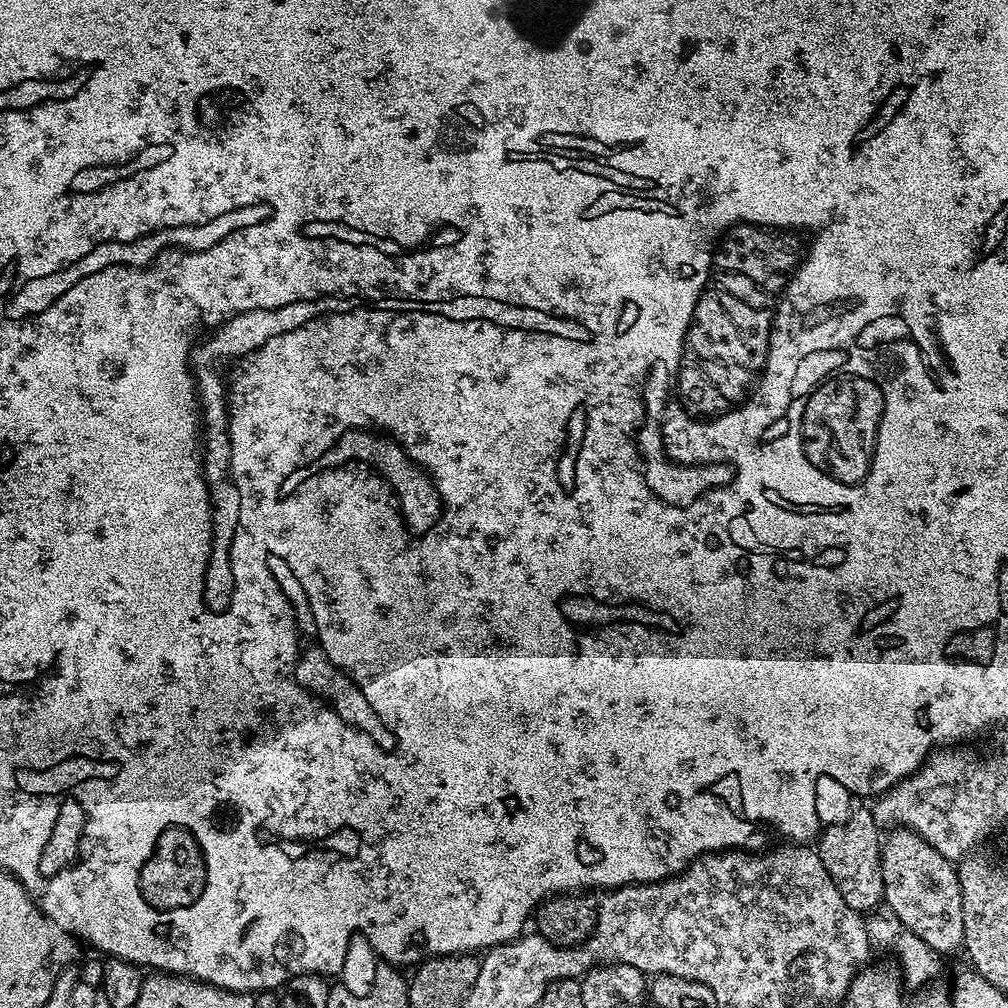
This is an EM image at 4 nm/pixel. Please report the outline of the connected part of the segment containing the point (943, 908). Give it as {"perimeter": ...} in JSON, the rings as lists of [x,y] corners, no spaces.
{"perimeter":[[[897,828],[887,833],[883,841],[882,880],[883,903],[926,946],[941,954],[960,952],[964,943],[962,920],[962,887],[953,861],[942,858],[930,842],[910,828]]]}

